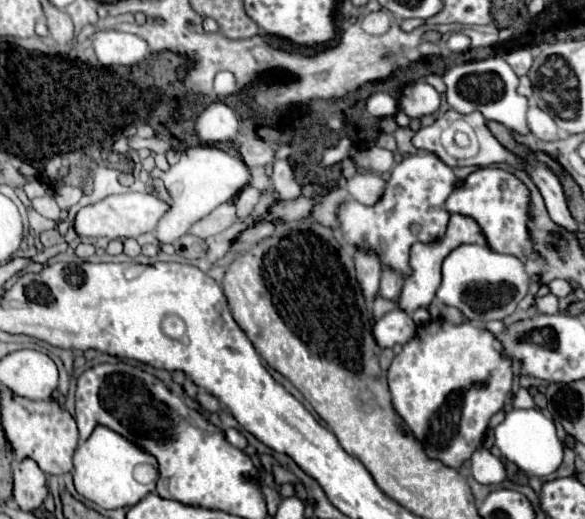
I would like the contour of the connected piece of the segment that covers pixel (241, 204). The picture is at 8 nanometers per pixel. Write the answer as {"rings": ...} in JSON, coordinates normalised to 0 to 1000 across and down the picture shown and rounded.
{"rings":[[[422,356],[422,360],[415,360],[415,364],[409,368],[405,387],[402,387],[409,422],[419,422],[419,418],[426,418],[426,414],[432,410],[436,395],[443,391],[443,380],[446,380],[446,368],[443,368],[439,360],[432,360],[432,356]]]}

